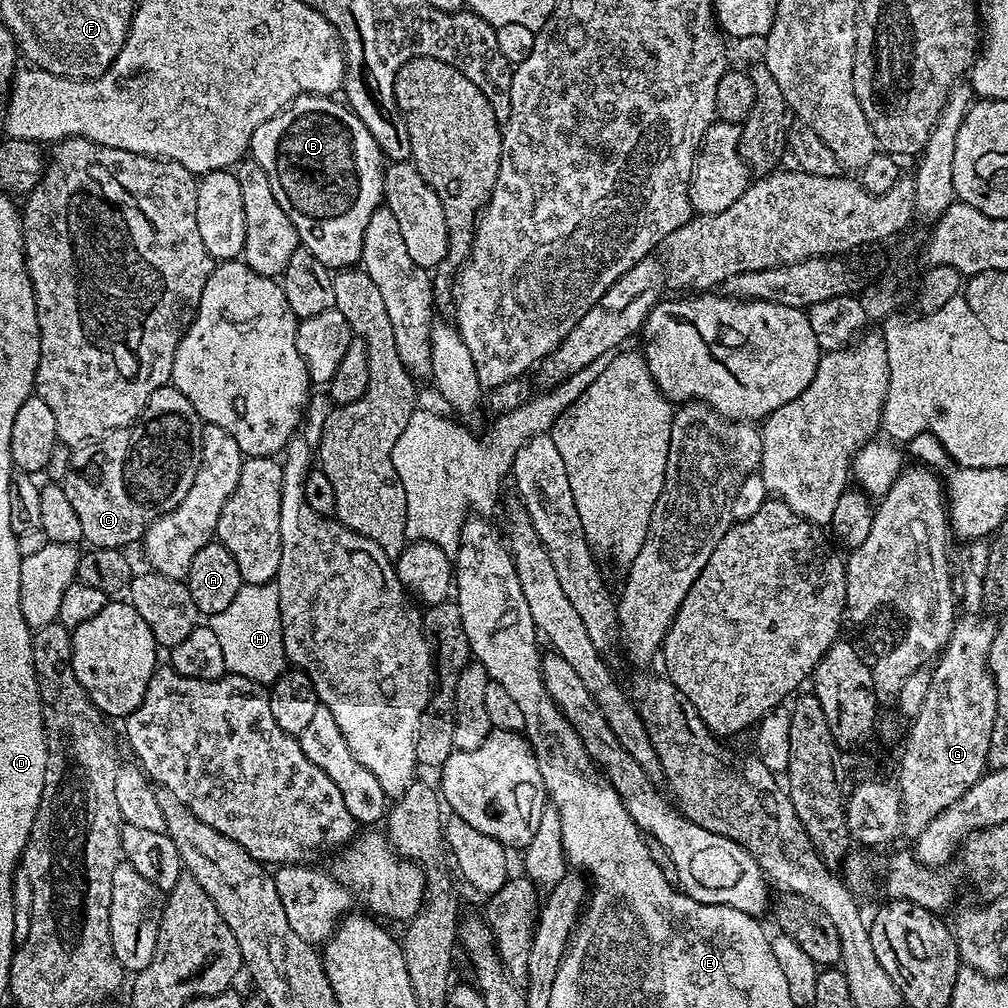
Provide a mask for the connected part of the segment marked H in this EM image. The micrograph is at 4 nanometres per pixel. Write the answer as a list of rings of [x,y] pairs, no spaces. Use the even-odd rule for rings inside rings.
[[[241,583],[238,594],[234,594],[234,602],[230,602],[226,610],[211,616],[210,626],[214,634],[218,634],[218,643],[222,645],[222,655],[231,675],[271,686],[286,671],[280,595],[276,583]]]

